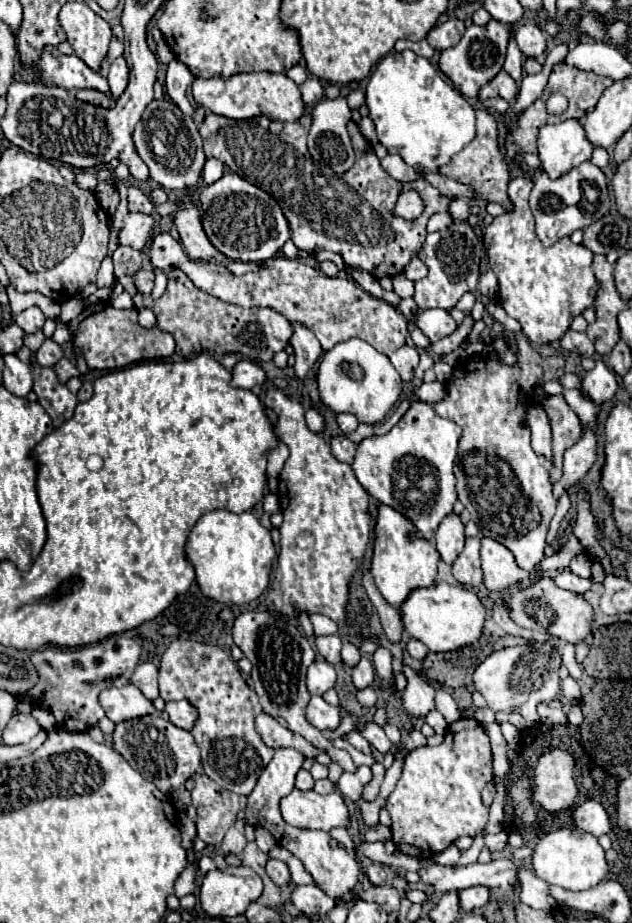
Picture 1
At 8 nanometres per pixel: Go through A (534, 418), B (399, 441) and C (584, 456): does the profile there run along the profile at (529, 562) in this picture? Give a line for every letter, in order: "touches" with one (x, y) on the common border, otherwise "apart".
A: touches (529, 437)
B: touches (459, 438)
C: touches (552, 492)

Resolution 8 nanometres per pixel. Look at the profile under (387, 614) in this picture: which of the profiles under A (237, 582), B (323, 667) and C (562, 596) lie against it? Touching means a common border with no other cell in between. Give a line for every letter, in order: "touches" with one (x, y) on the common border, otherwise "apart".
A: apart
B: apart
C: apart

